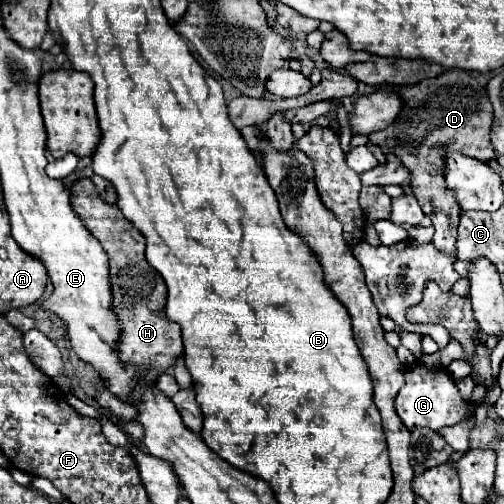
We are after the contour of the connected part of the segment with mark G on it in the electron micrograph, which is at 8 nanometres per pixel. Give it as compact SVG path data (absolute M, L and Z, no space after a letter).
M417 362L405 370L405 380L407 384L401 388L395 400L395 408L409 430L425 426L431 430L441 430L445 426L455 426L475 416L475 406L471 402L465 404L447 370L431 370L425 364Z

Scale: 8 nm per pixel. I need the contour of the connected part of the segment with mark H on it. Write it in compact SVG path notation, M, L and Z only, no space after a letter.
M83 178L81 182L77 182L71 190L71 206L75 210L75 214L83 220L85 228L101 242L103 250L109 256L109 266L111 266L111 286L113 286L113 306L117 316L121 318L121 340L117 344L117 356L123 364L135 364L141 366L143 370L147 370L147 378L149 382L157 380L159 374L163 374L169 366L175 364L177 356L183 354L183 342L181 342L181 330L179 324L175 324L173 320L167 318L165 314L165 302L167 302L167 286L165 280L161 278L161 274L149 266L149 262L145 260L145 238L143 234L139 234L139 230L121 214L121 210L113 204L105 204L99 194L95 192L95 186L91 182L91 178Z

